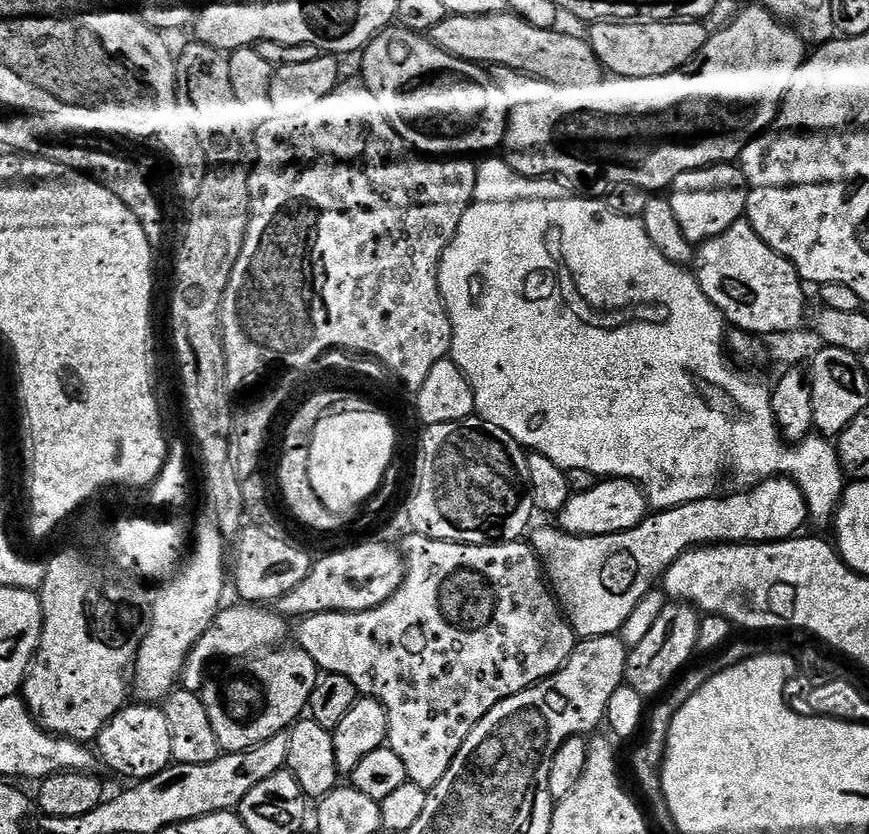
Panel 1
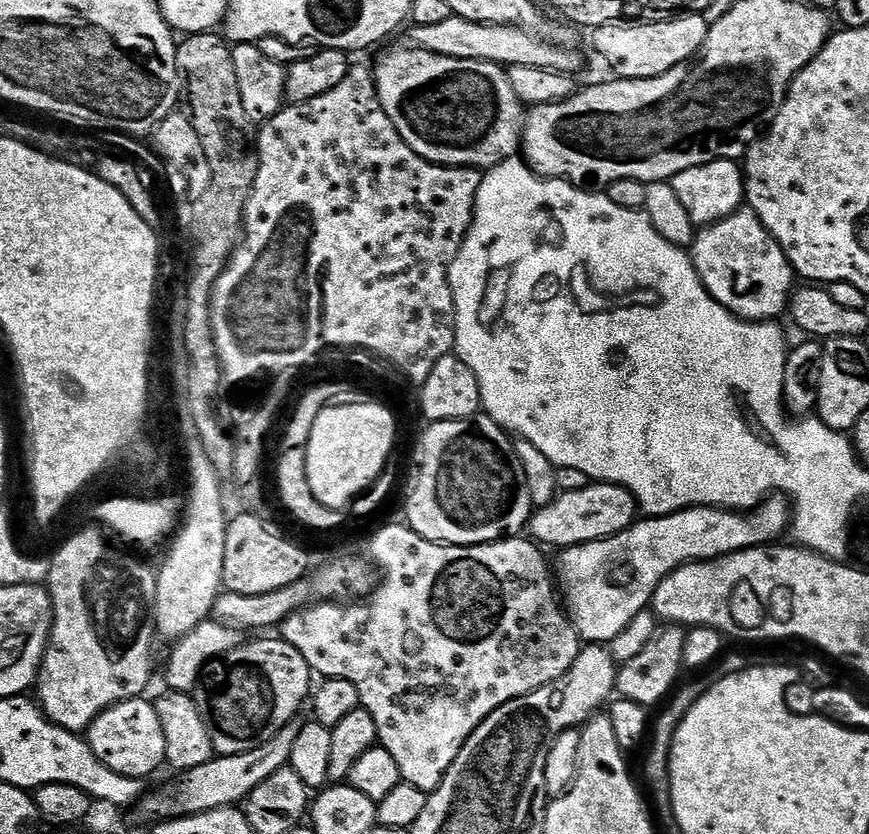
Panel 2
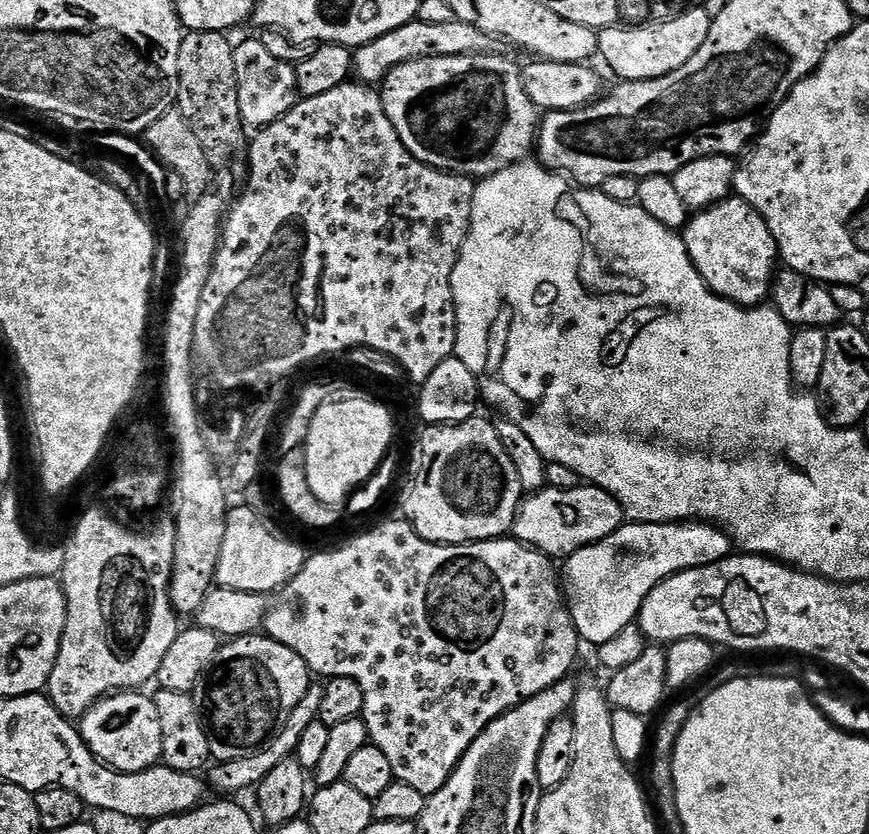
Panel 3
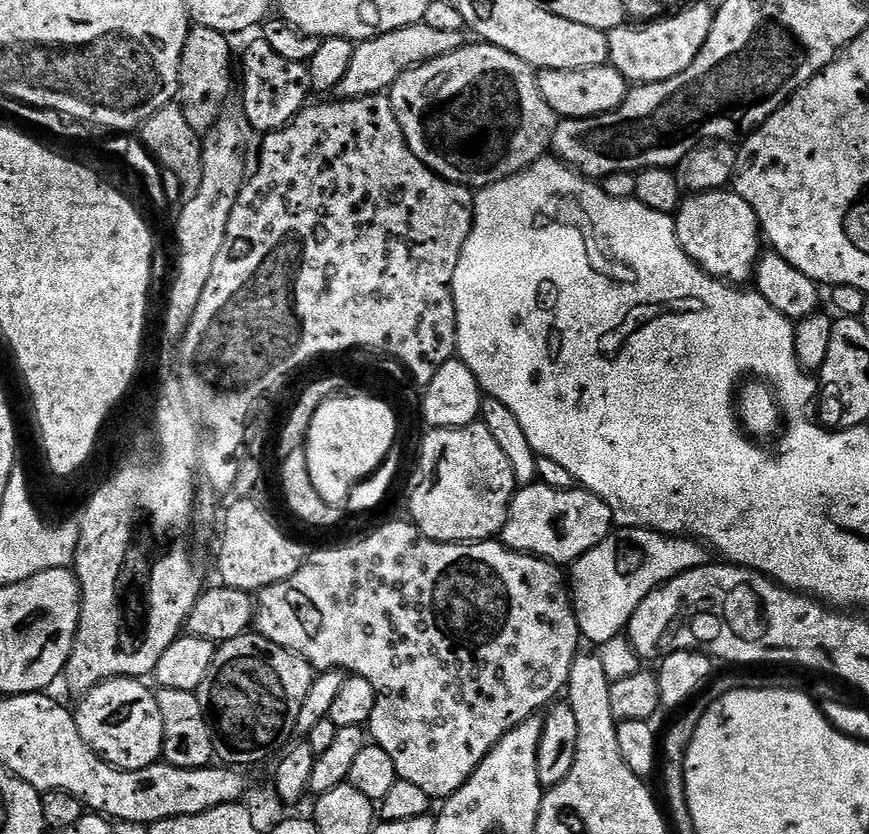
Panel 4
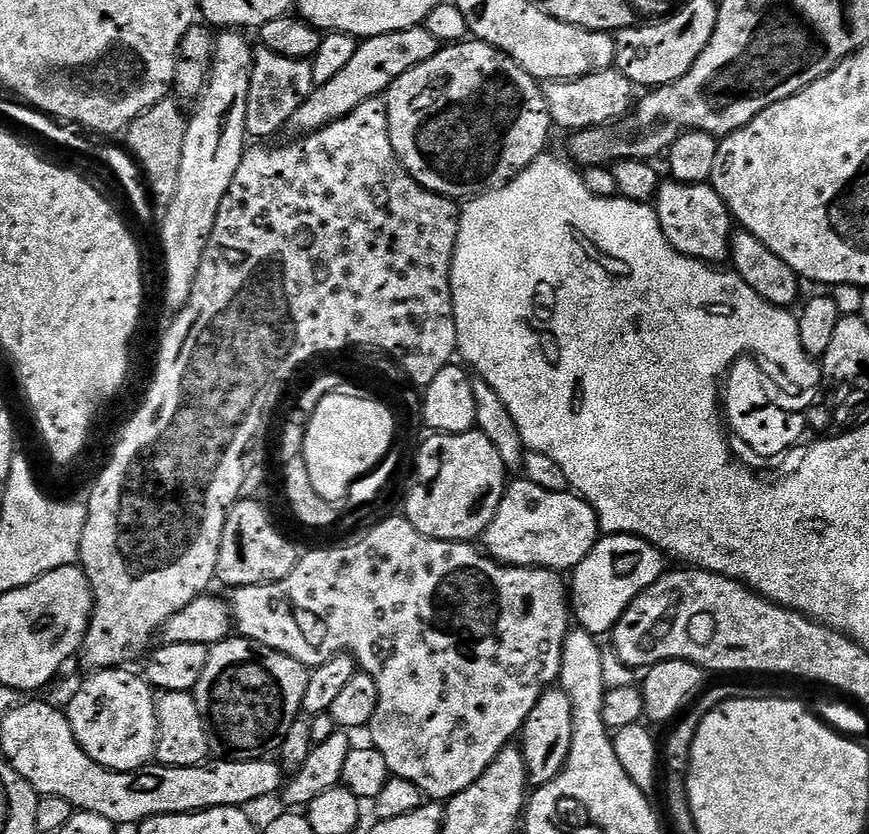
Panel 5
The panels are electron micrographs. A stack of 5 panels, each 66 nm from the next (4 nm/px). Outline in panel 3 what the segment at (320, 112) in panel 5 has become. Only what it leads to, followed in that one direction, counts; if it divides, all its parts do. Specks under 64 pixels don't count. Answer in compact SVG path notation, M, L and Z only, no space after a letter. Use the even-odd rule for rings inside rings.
M417 18L406 26L398 26L398 30L390 30L390 34L382 34L382 38L374 38L374 42L355 49L352 67L359 83L376 86L390 70L411 60L439 56L483 56L491 53L495 44L498 44L497 37L478 30L478 26L470 26L470 22L455 19L450 22L431 23Z

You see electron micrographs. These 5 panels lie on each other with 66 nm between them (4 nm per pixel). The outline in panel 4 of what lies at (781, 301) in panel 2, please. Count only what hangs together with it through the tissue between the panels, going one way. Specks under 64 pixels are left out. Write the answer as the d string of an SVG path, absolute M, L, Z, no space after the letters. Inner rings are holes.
M734 190L698 192L681 199L674 212L674 223L682 250L715 280L744 286L753 279L756 261L762 255L760 223L754 210Z

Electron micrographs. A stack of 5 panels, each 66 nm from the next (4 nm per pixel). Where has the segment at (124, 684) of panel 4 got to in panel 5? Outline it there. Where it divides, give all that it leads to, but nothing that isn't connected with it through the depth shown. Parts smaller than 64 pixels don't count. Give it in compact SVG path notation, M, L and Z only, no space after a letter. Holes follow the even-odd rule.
M127 667L106 668L96 670L92 676L72 696L72 701L66 707L66 715L74 730L74 738L82 746L82 750L95 764L101 764L111 772L133 772L153 763L156 755L156 698L154 689L143 675L135 676L127 672Z

